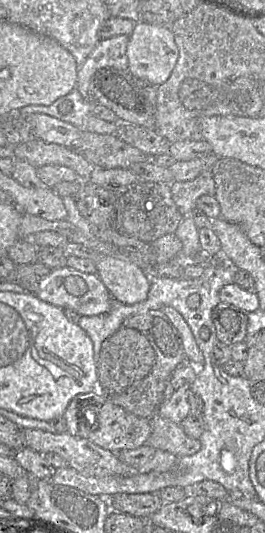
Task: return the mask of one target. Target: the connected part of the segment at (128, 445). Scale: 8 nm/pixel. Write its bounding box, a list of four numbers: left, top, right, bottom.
[89,399,151,453]

